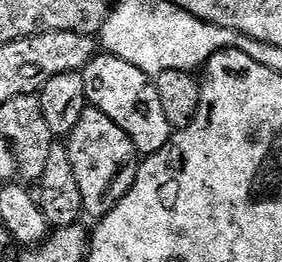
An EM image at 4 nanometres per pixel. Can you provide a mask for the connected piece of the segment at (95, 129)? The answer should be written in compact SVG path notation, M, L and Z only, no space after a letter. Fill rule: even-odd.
M86 107L81 120L72 130L66 141L69 158L73 162L73 174L77 174L77 182L81 185L81 202L83 211L88 217L102 218L109 214L125 198L125 194L133 186L137 178L137 170L141 163L139 152L133 146L129 134L113 122L101 110Z

